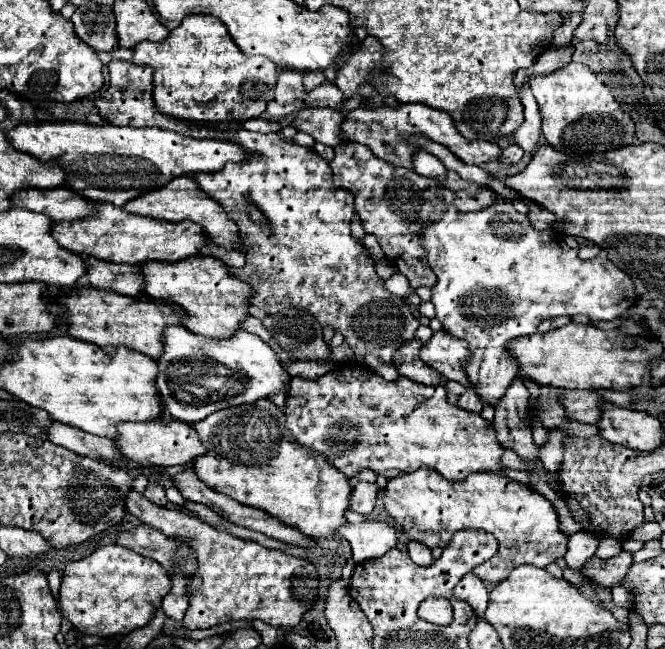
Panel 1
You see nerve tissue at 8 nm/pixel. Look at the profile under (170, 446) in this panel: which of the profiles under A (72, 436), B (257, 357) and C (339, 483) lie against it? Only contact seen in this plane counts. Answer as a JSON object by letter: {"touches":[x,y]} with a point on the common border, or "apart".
{"A":{"touches":[117,449]},"B":{"touches":[179,420]},"C":{"touches":[200,442]}}

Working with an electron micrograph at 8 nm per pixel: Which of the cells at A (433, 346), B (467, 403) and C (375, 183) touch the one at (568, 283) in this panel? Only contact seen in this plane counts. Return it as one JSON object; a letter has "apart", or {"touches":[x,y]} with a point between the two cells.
{"A":{"touches":[465,358]},"B":{"touches":[477,396]},"C":{"touches":[459,211]}}

